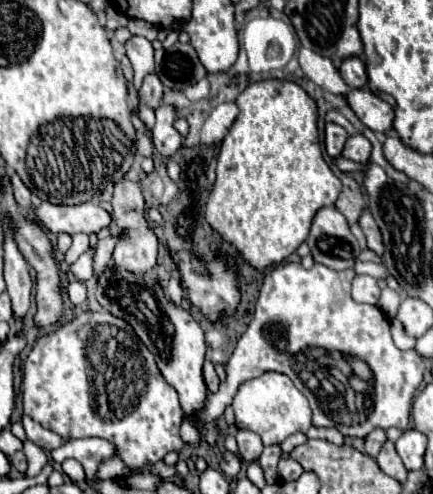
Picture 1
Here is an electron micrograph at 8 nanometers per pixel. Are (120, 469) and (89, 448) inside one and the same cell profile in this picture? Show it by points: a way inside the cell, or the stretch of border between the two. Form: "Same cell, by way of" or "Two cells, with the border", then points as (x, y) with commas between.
Two cells, with the border (97, 479), (99, 465), (102, 464), (104, 460), (108, 460), (111, 457), (115, 456)

